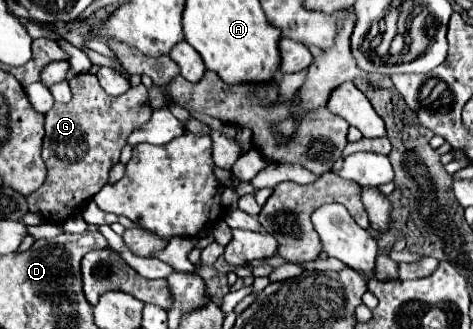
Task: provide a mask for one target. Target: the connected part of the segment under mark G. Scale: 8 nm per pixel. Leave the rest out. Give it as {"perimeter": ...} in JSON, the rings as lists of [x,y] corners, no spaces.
{"perimeter":[[[91,73],[75,75],[69,81],[73,99],[69,103],[55,103],[45,115],[43,161],[47,165],[47,179],[39,191],[27,197],[29,211],[41,213],[47,221],[63,223],[75,215],[75,207],[83,207],[109,181],[109,169],[119,161],[119,153],[127,137],[149,123],[151,107],[147,87],[139,85],[119,97],[107,95],[97,77]]]}

